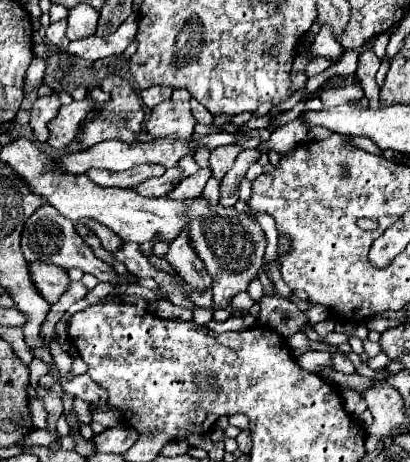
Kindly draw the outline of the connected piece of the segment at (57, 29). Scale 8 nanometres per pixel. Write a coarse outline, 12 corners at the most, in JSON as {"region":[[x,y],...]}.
{"region":[[67,20],[53,22],[45,30],[47,42],[67,48]]}

